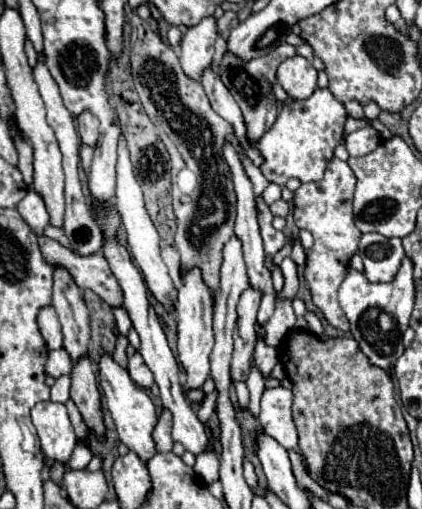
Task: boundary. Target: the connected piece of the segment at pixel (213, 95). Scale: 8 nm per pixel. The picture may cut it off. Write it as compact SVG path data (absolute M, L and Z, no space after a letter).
M213 68L205 70L203 76L201 76L201 84L203 84L203 88L205 88L207 96L209 96L209 102L211 102L213 110L219 116L223 116L235 128L235 136L237 136L241 148L247 146L249 144L247 142L247 128L245 128L245 120L241 116L241 108L233 100L231 92L225 88L225 84L221 82L219 74Z

